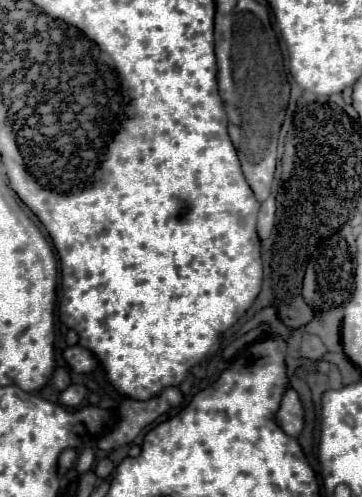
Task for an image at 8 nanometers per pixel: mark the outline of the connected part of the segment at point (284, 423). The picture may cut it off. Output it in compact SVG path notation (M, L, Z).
M287 390L283 400L281 400L281 408L277 412L277 424L283 428L285 434L297 438L303 430L303 404L297 396L295 390Z

